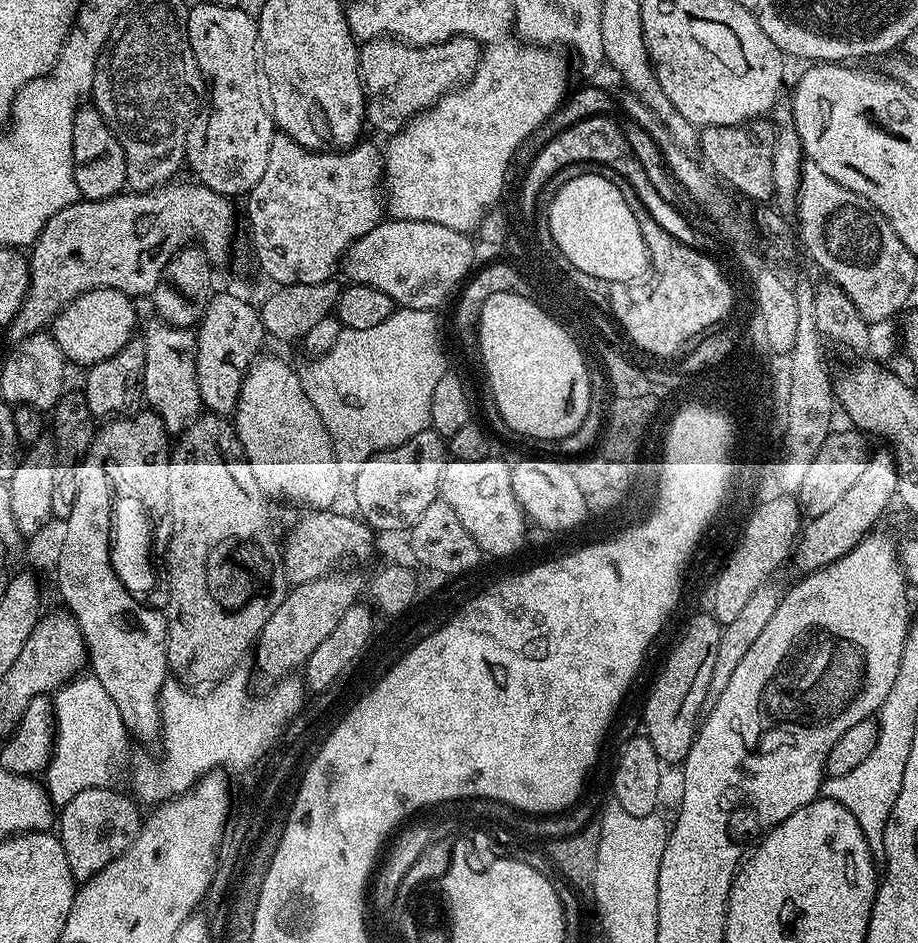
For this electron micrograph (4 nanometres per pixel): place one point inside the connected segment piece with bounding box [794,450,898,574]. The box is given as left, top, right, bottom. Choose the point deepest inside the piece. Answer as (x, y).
(824, 538)

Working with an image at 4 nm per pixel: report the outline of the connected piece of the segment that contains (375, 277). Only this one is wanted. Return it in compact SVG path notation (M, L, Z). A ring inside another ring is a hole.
M384 218L349 246L342 257L342 272L351 283L382 290L400 308L436 310L473 271L472 239L469 233L450 230L438 222Z

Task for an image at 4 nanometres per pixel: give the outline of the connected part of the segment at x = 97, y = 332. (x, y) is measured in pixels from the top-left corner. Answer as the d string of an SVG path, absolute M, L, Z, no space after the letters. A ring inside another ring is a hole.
M95 288L65 304L50 325L64 359L73 365L91 366L118 354L134 338L136 308L132 304L133 297L113 288Z

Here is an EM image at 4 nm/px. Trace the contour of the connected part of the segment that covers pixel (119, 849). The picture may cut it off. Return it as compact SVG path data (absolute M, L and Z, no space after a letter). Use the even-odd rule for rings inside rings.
M115 787L95 788L94 790L82 790L82 794L70 798L70 802L66 802L58 812L58 835L62 842L62 850L66 850L66 863L70 866L70 874L78 882L83 882L94 874L98 874L106 866L110 866L110 862L114 862L114 858L118 858L124 854L124 851L136 841L136 836L140 832L142 823L142 812L138 807L137 801L131 795L123 796L120 792L115 792Z

